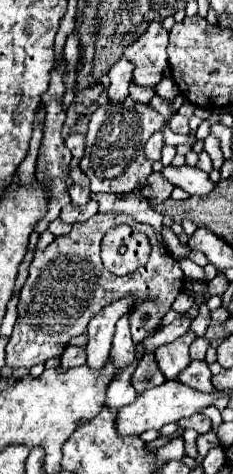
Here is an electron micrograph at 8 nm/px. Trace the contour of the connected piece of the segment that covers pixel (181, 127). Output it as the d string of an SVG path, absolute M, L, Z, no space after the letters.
M175 113L175 115L169 119L169 127L171 127L173 133L181 133L181 135L187 135L187 133L191 131L187 117L183 117L183 115L179 115L179 113Z

